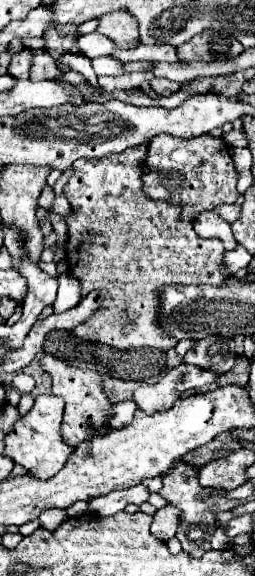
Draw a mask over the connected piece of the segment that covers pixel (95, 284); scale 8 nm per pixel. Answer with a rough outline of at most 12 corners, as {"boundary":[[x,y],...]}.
{"boundary":[[147,144],[81,158],[69,272],[103,306],[73,334],[169,350],[155,290],[219,286],[221,240],[143,194]]}

